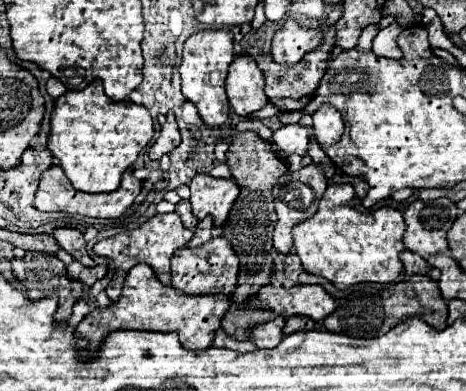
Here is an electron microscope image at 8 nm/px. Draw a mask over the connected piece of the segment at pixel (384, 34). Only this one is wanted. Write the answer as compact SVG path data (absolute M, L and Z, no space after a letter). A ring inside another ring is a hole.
M391 23L389 27L381 29L377 37L373 39L373 53L379 57L389 57L389 59L401 59L403 53L397 45L397 37L401 33L401 27L397 23Z

